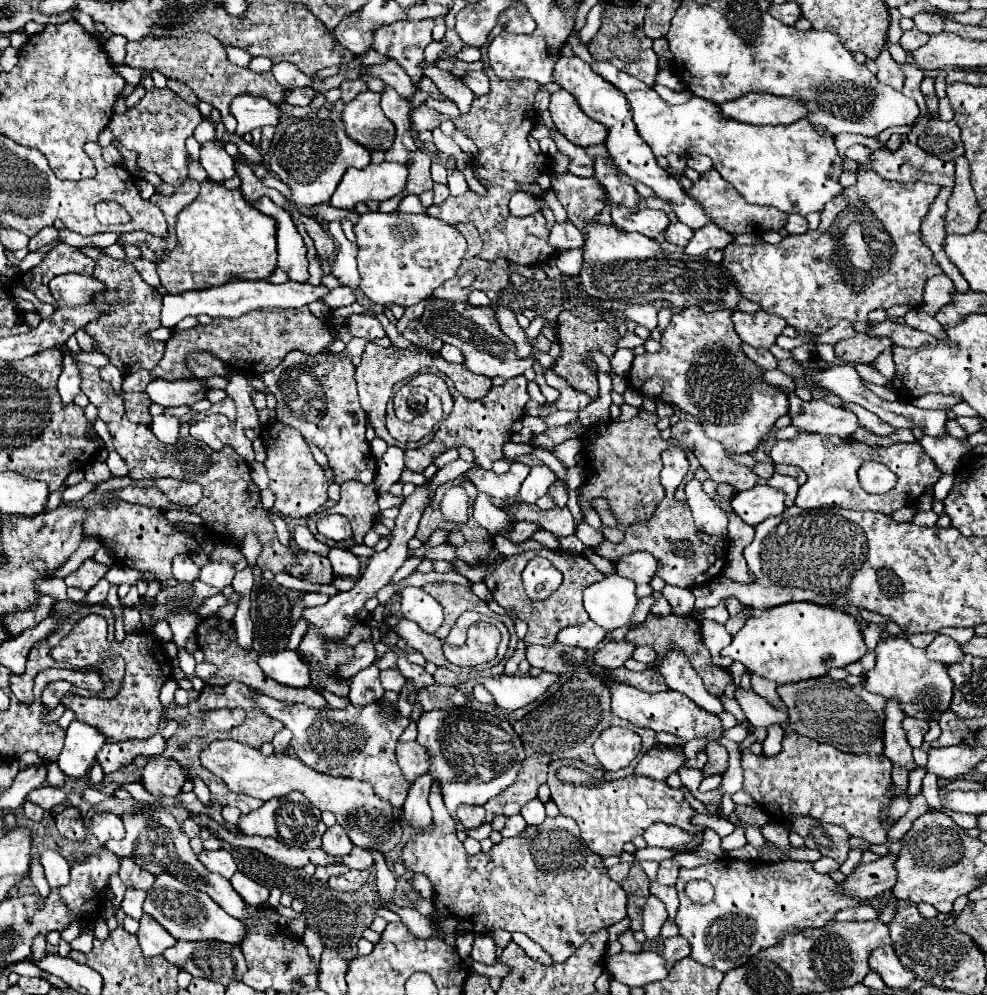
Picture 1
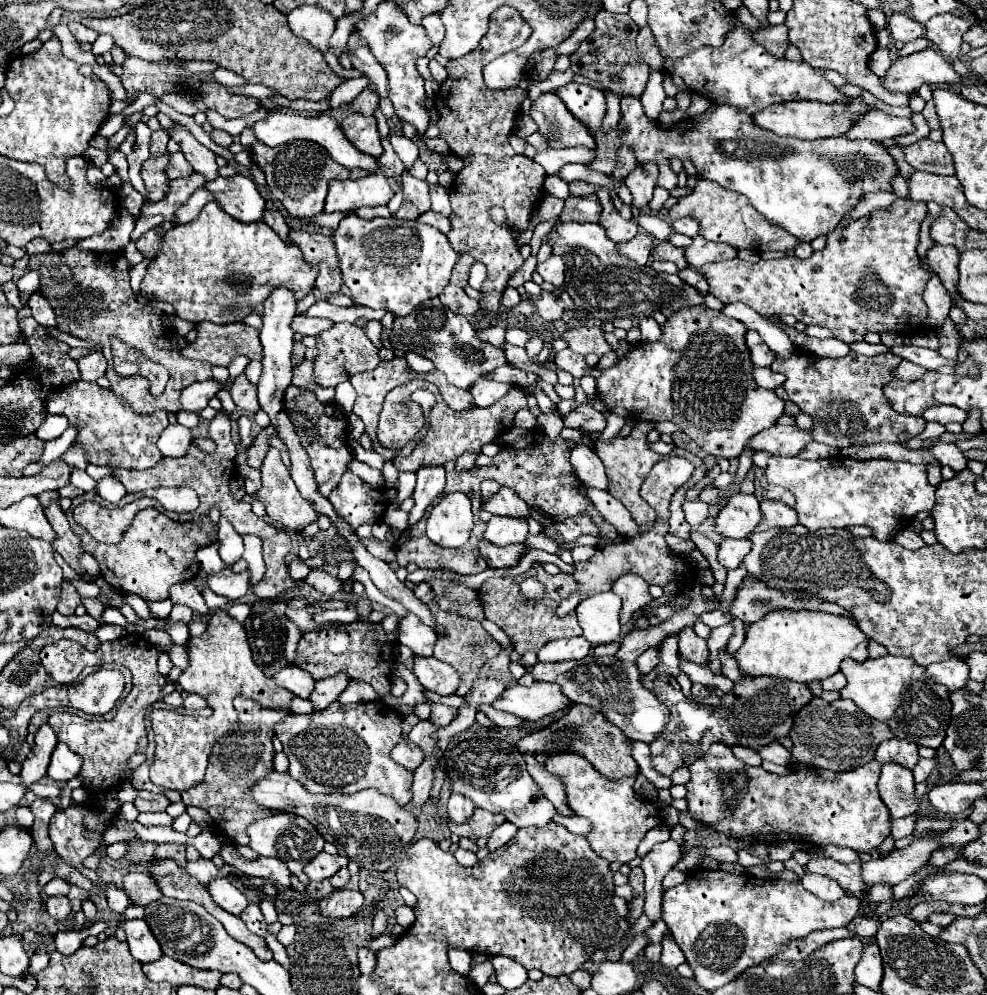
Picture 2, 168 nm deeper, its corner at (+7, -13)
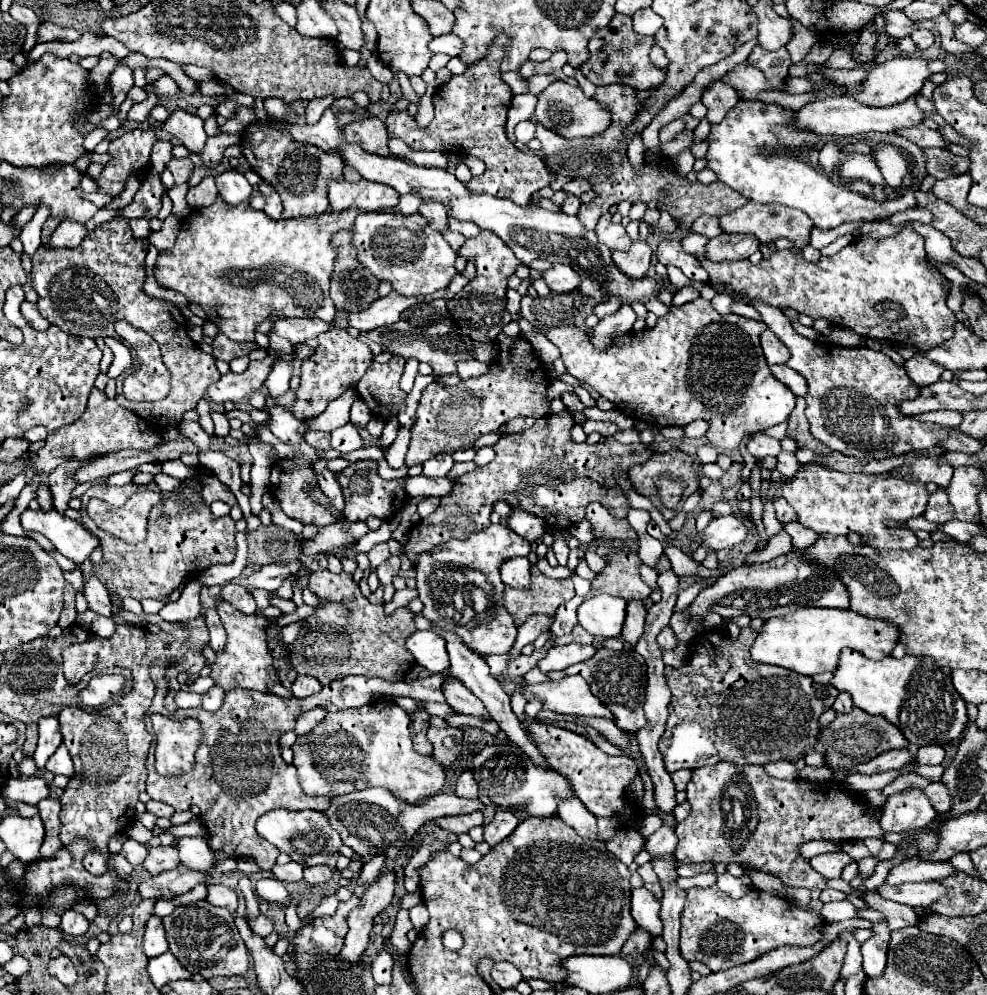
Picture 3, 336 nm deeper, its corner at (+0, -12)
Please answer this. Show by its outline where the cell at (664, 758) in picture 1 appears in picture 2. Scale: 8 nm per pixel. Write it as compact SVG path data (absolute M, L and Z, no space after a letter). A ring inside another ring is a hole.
M657 675L655 697L669 707L669 723L659 733L659 739L649 745L651 759L655 759L655 769L669 777L675 769L689 767L695 759L705 755L713 743L725 743L727 747L741 745L759 751L761 747L787 737L795 713L813 699L813 693L805 683L765 675L743 675L733 685L733 691L723 697L709 699L709 703L695 703L681 693L681 687L673 675Z

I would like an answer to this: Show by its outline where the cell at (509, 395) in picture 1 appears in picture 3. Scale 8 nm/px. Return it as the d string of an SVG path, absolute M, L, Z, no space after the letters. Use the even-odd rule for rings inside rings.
M500 334L496 338L500 354L496 358L496 362L492 362L492 370L480 378L472 378L472 380L462 380L458 386L454 388L442 388L440 384L432 382L424 388L420 404L418 404L418 414L416 414L416 424L412 426L412 440L410 440L410 448L406 454L406 466L416 466L426 462L432 456L438 454L452 454L456 450L466 450L472 448L474 442L488 434L498 430L502 424L506 424L508 420L516 418L516 416L534 416L534 418L542 418L548 414L548 400L546 400L546 374L538 368L542 368L540 360L534 358L532 354L532 346L530 342L520 334L516 338L508 338L504 334Z

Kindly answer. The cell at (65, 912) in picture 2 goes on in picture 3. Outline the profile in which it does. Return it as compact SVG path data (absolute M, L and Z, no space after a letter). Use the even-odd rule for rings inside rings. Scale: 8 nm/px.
M72 908L62 914L62 924L60 924L60 928L62 928L62 932L66 932L66 934L82 936L82 934L88 932L88 926L90 926L90 922L88 922L80 912L74 912Z

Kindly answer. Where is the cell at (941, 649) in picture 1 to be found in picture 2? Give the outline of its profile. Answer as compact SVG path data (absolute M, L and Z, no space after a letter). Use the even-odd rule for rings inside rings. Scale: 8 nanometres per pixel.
M949 659L941 663L933 663L927 667L927 675L933 677L937 683L945 685L949 691L959 691L967 687L969 681L969 667L961 663L963 659Z

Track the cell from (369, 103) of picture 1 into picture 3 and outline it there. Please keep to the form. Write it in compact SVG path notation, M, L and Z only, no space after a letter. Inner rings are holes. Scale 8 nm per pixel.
M368 116L358 122L352 122L344 128L344 134L350 142L360 144L366 152L378 154L378 156L390 156L388 150L388 128L380 118Z

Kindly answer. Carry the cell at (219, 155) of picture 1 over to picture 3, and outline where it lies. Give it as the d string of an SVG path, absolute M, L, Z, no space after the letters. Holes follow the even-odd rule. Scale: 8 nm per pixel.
M186 110L172 112L162 128L174 138L178 138L194 154L200 154L206 146L208 136L204 132L204 120L192 112Z

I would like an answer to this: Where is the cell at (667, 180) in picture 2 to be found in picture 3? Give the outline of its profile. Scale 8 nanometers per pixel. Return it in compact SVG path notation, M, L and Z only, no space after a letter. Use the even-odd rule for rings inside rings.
M672 120L668 126L664 126L664 128L660 130L660 144L670 142L670 140L676 136L678 130L684 130L684 122L682 122L682 120Z

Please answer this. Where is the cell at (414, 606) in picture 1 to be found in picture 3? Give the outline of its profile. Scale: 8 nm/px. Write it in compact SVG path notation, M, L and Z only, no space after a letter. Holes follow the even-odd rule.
M416 630L408 640L406 648L412 652L416 662L430 672L438 674L450 666L448 662L448 652L446 652L446 642L442 636L438 636L432 630Z

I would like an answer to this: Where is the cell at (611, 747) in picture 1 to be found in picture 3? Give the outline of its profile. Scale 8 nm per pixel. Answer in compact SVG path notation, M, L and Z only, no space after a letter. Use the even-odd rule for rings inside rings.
M532 722L528 728L536 748L546 756L548 764L570 782L576 796L584 802L584 806L588 806L588 810L592 810L592 814L598 818L616 818L618 822L630 826L630 814L638 812L640 808L626 800L626 788L638 776L638 766L628 756L608 756L586 736L558 726Z

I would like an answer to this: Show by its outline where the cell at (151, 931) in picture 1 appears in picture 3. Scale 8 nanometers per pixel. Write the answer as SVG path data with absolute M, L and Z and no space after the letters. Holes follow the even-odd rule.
M152 916L148 922L146 922L146 932L144 932L144 954L148 958L154 958L154 956L160 956L168 950L168 942L166 942L166 936L164 936L164 928L162 928L162 920L158 916Z

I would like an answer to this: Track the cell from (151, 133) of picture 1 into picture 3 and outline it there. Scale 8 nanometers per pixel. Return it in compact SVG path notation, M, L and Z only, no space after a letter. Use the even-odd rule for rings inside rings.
M146 172L142 178L142 186L138 194L134 196L134 202L126 206L120 216L124 218L156 218L160 208L162 208L162 196L164 196L164 186L160 180L158 172Z

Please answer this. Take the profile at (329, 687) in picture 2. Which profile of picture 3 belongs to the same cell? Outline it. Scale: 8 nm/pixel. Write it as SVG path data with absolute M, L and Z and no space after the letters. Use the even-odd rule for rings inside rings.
M320 706L320 708L312 708L312 710L308 710L308 712L302 712L300 716L298 716L298 722L296 722L296 726L294 726L294 732L300 736L300 734L304 734L304 732L310 732L318 722L322 722L322 718L326 716L326 710Z

